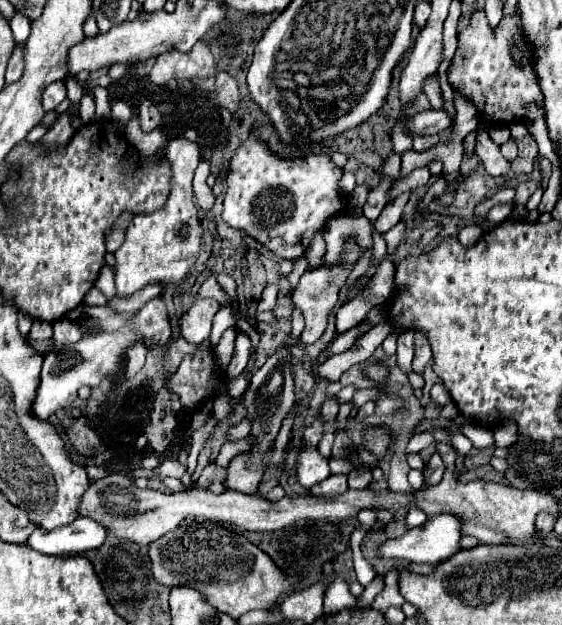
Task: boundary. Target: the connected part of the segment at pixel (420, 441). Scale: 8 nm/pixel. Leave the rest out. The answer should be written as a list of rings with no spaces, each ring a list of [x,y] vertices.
[[[430,433],[413,434],[408,442],[406,454],[419,453],[433,442],[433,435]]]

